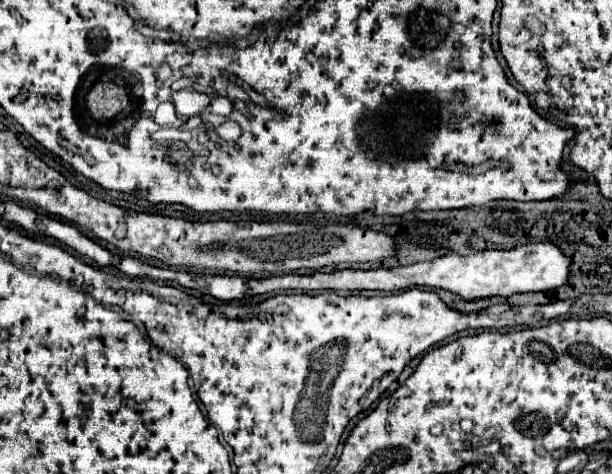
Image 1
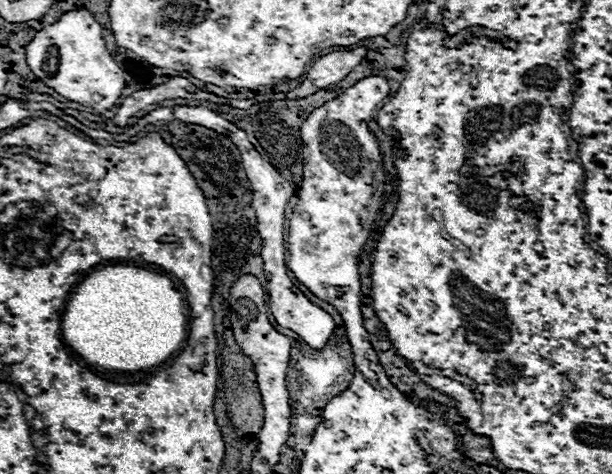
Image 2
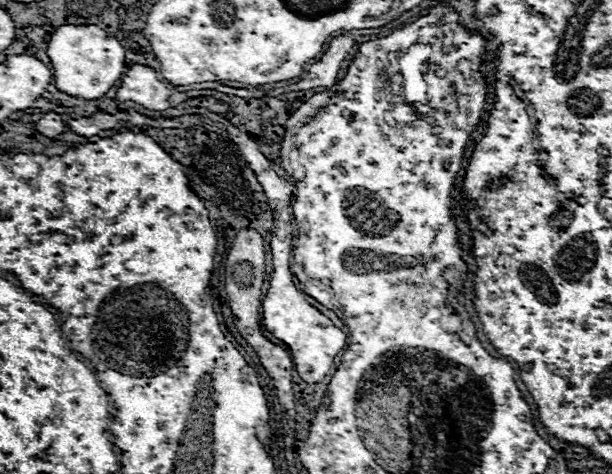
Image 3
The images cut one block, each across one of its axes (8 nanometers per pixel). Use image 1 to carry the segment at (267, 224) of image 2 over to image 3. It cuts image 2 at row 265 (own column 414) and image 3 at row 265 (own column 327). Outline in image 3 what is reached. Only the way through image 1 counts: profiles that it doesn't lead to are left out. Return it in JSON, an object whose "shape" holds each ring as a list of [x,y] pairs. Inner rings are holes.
{"shape":[[[272,240],[270,242],[272,252],[272,280],[270,290],[266,298],[262,300],[262,326],[272,332],[278,340],[288,344],[292,352],[292,360],[296,364],[296,370],[300,378],[308,384],[322,382],[324,376],[330,372],[334,358],[338,352],[346,346],[346,334],[334,326],[330,318],[326,318],[322,312],[318,312],[314,306],[310,306],[304,298],[304,294],[294,286],[292,272],[290,272],[290,256],[292,256],[292,240]]]}

